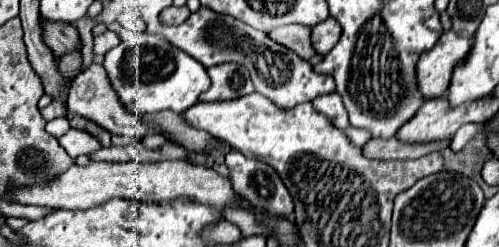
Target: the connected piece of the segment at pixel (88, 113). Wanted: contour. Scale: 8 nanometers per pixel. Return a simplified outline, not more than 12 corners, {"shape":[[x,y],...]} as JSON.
{"shape":[[90,65],[70,87],[68,111],[126,137],[160,133],[130,115]]}

